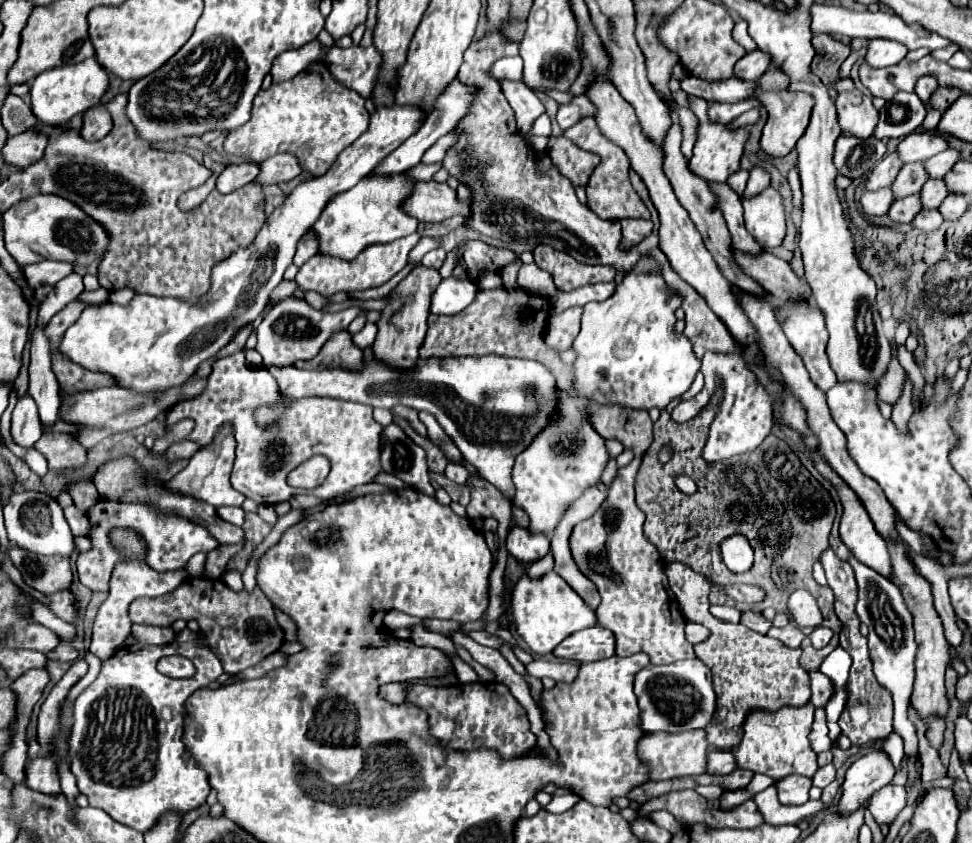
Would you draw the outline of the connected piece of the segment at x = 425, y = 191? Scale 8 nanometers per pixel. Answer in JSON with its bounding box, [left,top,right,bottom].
[405,180,471,222]

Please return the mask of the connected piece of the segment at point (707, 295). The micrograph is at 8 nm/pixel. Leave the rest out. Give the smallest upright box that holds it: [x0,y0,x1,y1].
[585,78,757,346]

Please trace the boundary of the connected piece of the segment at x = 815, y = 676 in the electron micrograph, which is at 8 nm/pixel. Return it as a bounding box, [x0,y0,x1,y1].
[809,672,835,706]

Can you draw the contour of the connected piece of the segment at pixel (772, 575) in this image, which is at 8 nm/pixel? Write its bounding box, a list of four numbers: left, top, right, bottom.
[635,404,841,672]

